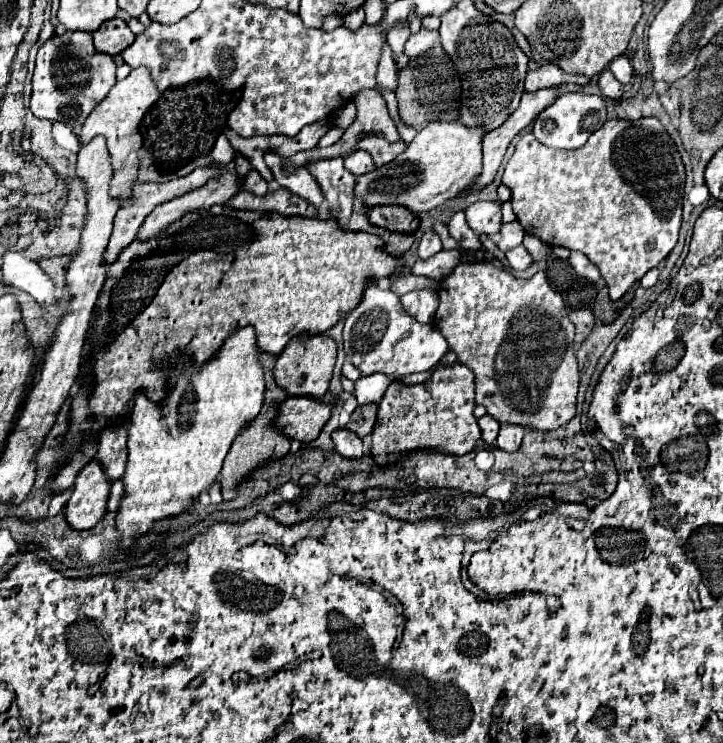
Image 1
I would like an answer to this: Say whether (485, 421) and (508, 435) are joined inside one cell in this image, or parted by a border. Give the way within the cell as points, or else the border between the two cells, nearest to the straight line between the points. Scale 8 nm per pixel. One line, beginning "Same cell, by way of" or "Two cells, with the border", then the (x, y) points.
Two cells, with the border (495, 448), (495, 442), (499, 433), (500, 423)

